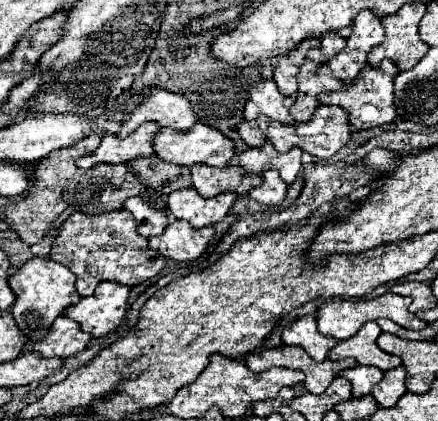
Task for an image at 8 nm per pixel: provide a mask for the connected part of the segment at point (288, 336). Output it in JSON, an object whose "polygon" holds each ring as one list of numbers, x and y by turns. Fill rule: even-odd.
{"polygon":[[306,315,298,319,290,329,284,329,282,341,286,345,296,345,308,351,308,355,316,361,324,361,328,357,328,351,338,343,338,339,324,337,318,333,316,317]]}

